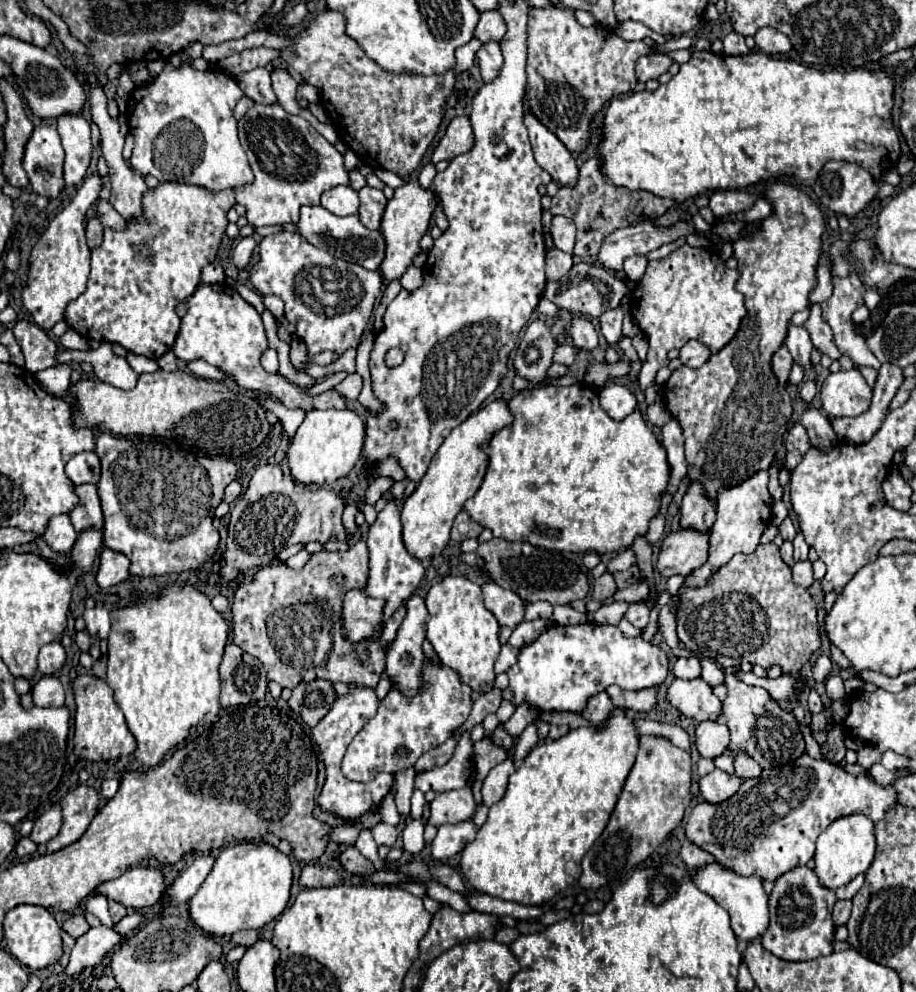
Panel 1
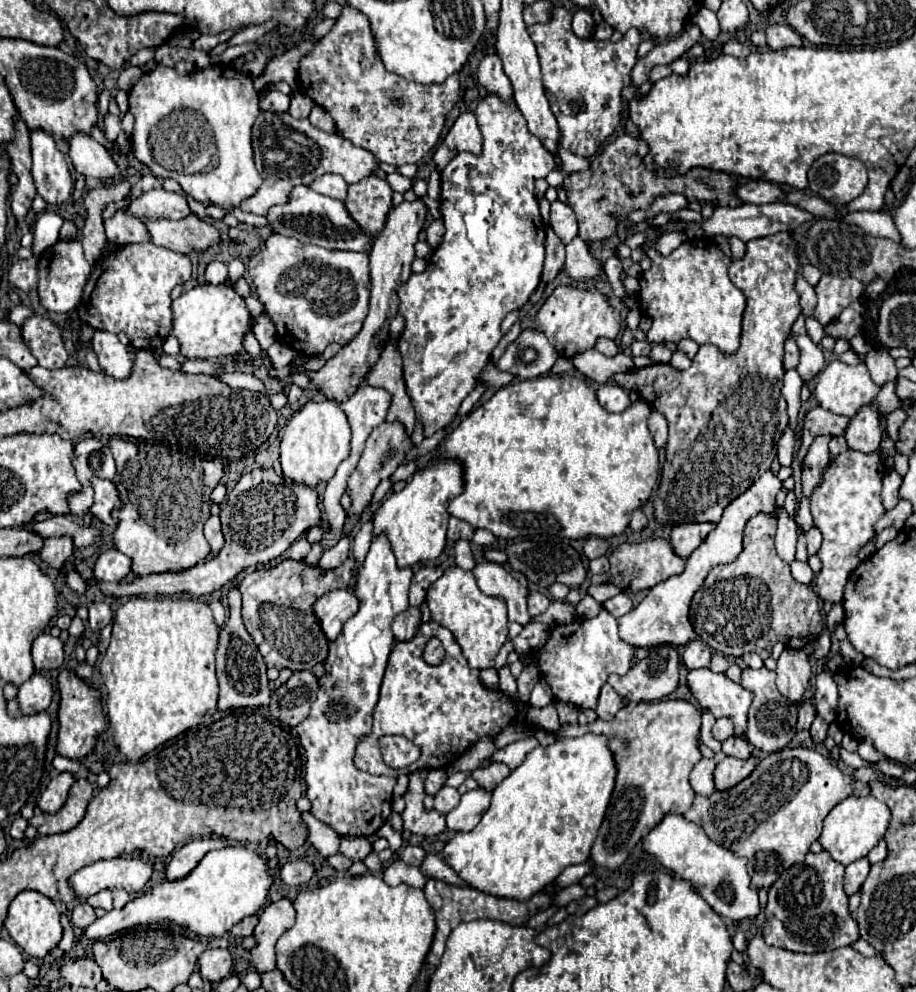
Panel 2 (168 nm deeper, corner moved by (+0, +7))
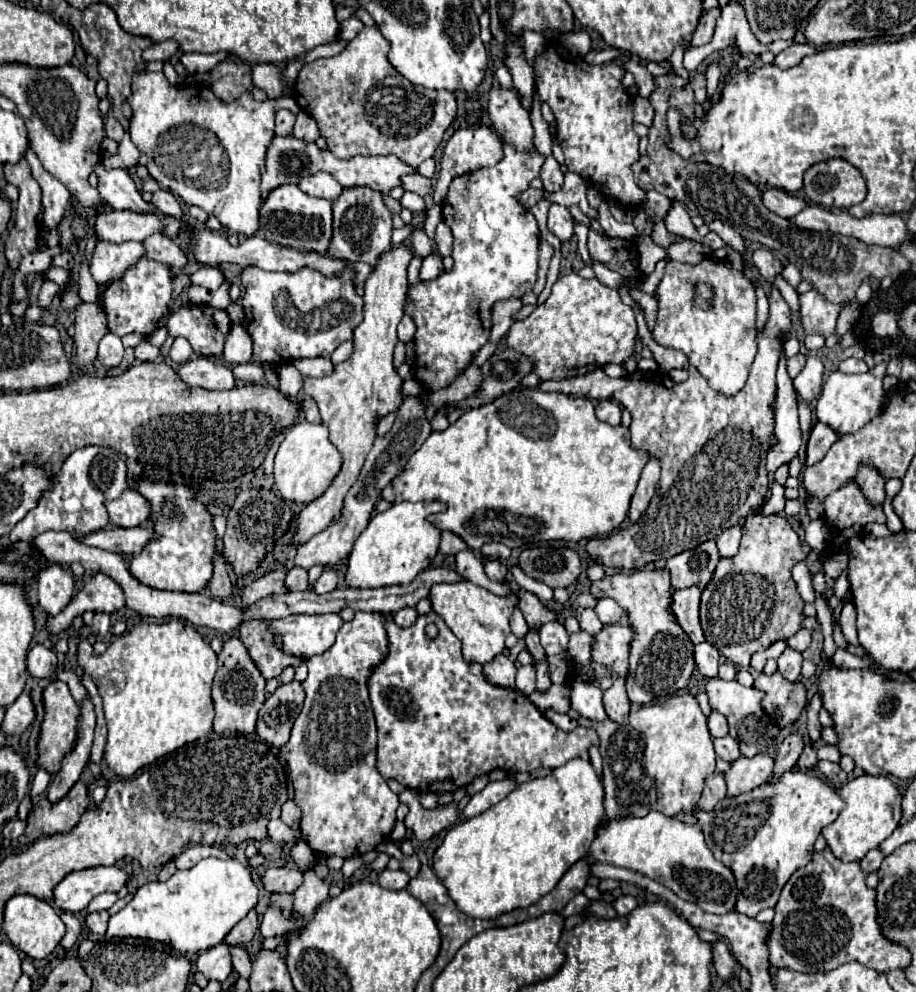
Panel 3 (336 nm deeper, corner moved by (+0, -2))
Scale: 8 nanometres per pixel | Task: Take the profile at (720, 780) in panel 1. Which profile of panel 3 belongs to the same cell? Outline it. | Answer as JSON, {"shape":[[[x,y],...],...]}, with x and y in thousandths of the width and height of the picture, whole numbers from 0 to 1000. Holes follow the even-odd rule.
{"shape":[[[828,759],[823,763],[808,763],[799,769],[797,777],[793,779],[793,791],[795,791],[795,803],[803,803],[808,799],[821,797],[823,793],[836,789],[843,783],[845,765],[841,765],[834,759]]]}

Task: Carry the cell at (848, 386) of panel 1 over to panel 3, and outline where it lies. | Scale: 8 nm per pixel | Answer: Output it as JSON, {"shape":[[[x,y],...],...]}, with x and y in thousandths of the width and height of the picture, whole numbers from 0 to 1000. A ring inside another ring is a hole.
{"shape":[[[910,374],[906,376],[906,380],[902,382],[895,402],[891,406],[891,418],[893,424],[906,428],[908,432],[913,432],[917,439],[926,439],[926,436],[934,436],[937,432],[941,432],[945,426],[950,426],[950,422],[954,422],[954,418],[961,412],[963,406],[963,382],[954,380],[950,374],[945,376],[937,376],[937,378],[924,378],[919,374]]]}

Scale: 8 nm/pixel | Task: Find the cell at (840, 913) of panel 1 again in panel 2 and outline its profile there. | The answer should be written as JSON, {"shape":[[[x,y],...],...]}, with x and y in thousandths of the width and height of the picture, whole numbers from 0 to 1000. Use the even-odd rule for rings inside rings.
{"shape":[[[937,865],[930,871],[926,871],[924,873],[924,883],[921,883],[921,897],[924,897],[924,901],[932,901],[941,893],[941,889],[945,887],[948,879],[950,879],[948,865]]]}

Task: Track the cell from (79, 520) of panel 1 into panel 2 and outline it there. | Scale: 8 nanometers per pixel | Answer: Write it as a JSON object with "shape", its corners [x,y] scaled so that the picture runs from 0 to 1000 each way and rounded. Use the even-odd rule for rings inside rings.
{"shape":[[[103,482],[100,492],[103,492],[103,508],[100,508],[98,516],[107,524],[111,524],[114,528],[124,530],[127,522],[122,522],[122,514],[124,512],[133,512],[133,504],[131,504],[129,492],[124,490],[124,486],[111,484],[111,482]]]}

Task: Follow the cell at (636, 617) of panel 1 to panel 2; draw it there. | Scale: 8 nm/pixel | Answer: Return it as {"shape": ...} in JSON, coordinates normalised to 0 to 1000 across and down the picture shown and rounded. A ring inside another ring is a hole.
{"shape":[[[677,597],[677,599],[672,599],[672,601],[664,603],[664,605],[659,605],[657,611],[659,611],[659,615],[664,615],[670,623],[677,623],[677,621],[681,621],[683,617],[690,615],[690,605],[686,603],[686,599]]]}

